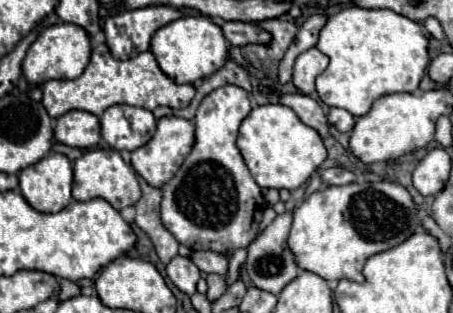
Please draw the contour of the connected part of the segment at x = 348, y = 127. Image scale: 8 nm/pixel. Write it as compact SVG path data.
M331 108L327 120L329 120L329 124L335 126L339 132L351 132L353 126L355 126L355 118L353 118L347 110L343 110L343 108Z

